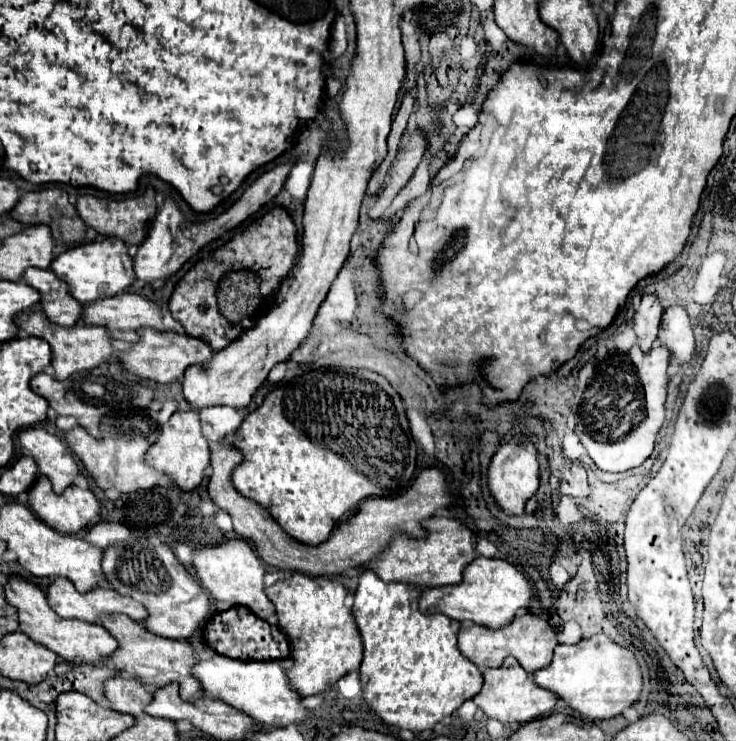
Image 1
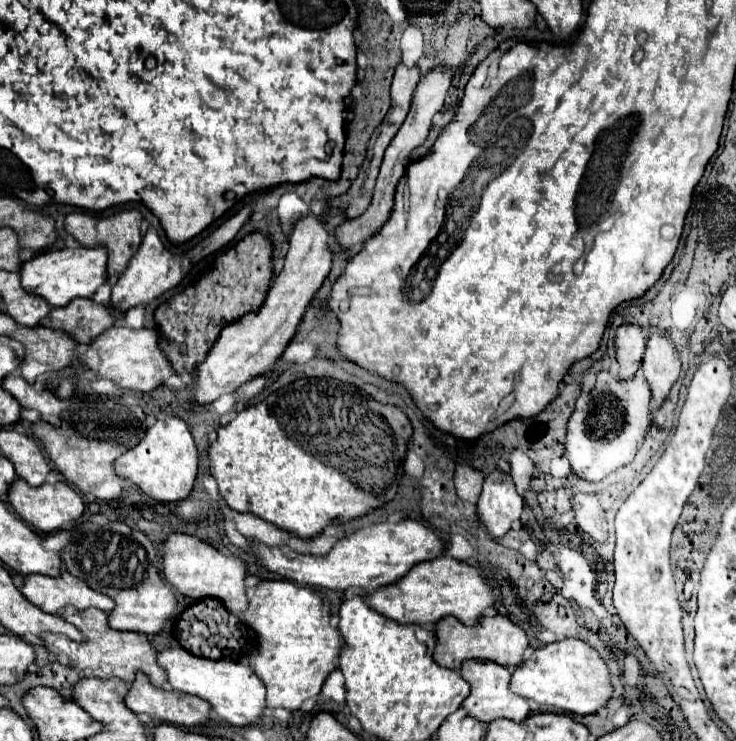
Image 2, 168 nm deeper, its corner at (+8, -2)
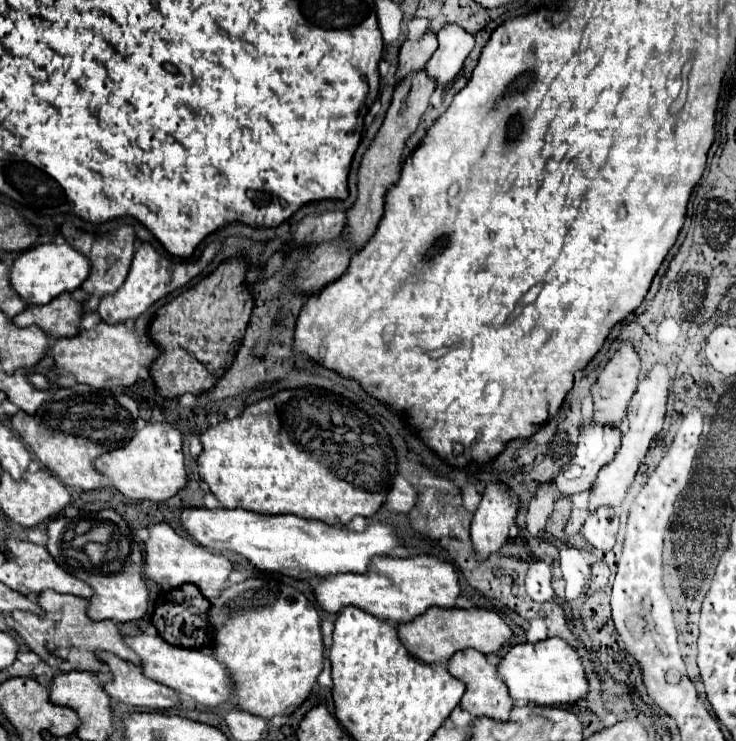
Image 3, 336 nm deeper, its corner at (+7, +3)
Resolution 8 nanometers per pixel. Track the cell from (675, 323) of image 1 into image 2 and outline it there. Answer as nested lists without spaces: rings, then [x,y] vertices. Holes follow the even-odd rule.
[[[654,332],[648,338],[642,372],[652,392],[650,412],[654,414],[662,408],[670,388],[674,386],[680,374],[680,352],[676,350],[666,332]]]

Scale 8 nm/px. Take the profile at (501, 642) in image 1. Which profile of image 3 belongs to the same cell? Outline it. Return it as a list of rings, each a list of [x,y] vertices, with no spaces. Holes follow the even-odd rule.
[[[429,607],[423,615],[415,617],[409,623],[401,623],[397,627],[399,637],[403,639],[403,645],[407,651],[411,651],[415,657],[419,657],[425,663],[439,663],[439,661],[449,661],[453,653],[463,651],[463,649],[477,649],[485,655],[497,653],[505,647],[511,645],[513,631],[511,627],[495,613],[489,609],[439,609],[439,607]]]

